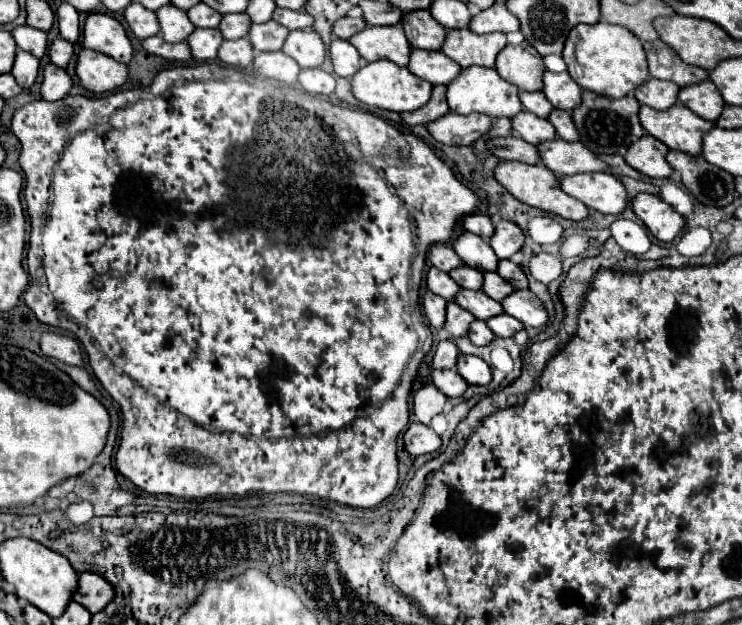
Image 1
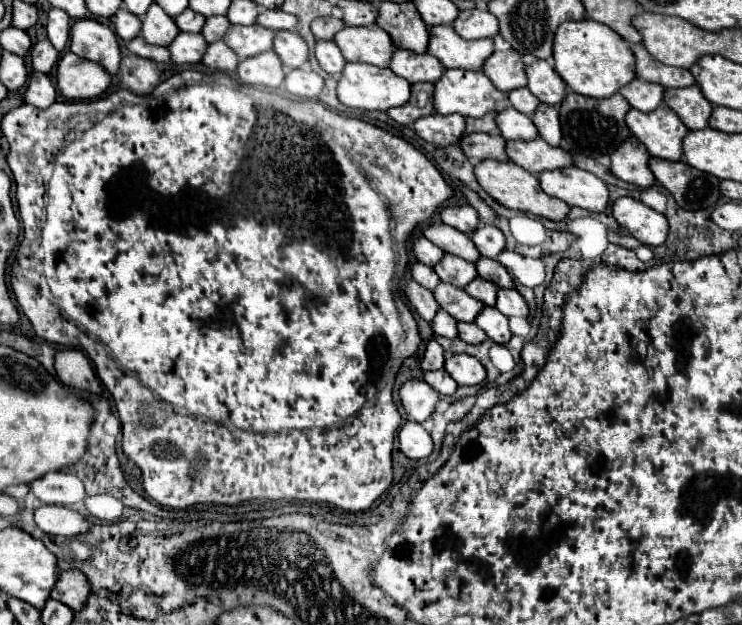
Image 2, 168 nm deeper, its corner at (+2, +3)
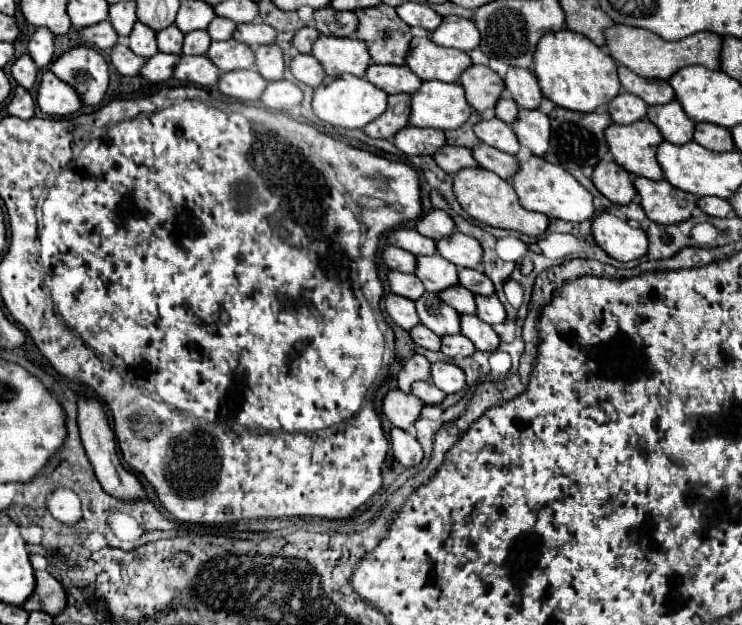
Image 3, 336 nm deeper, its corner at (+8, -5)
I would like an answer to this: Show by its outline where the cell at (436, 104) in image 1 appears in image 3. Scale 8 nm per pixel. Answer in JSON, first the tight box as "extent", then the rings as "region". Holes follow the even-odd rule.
{"extent":[364,95,410,139],"region":[[[390,95],[386,113],[368,123],[364,127],[364,133],[370,137],[392,139],[398,133],[398,129],[408,125],[408,101],[410,95]]]}

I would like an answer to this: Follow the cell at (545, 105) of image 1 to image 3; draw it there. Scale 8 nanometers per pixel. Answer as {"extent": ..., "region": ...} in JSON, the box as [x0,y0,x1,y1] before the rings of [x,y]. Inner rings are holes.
{"extent":[496,99,518,123],"region":[[[500,99],[496,103],[496,117],[502,119],[504,123],[516,121],[516,117],[518,117],[518,105],[516,105],[516,101],[512,101],[512,99]]]}

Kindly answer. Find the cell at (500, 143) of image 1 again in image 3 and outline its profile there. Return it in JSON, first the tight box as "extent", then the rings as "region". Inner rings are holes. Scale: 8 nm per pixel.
{"extent":[434,145,476,173],"region":[[[444,145],[434,155],[434,159],[446,173],[458,173],[464,167],[476,167],[476,159],[472,157],[472,149],[468,149],[468,147]]]}

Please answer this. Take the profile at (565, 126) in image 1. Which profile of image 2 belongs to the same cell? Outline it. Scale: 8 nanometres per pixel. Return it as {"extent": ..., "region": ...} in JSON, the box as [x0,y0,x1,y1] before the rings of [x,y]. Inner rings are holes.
{"extent":[532,103,562,147],"region":[[[540,103],[538,109],[532,115],[532,123],[538,129],[538,135],[552,147],[560,145],[562,139],[562,129],[560,129],[560,121],[558,121],[558,109]]]}

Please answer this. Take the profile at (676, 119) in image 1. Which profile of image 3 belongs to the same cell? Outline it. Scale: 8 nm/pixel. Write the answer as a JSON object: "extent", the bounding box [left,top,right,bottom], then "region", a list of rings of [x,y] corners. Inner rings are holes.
{"extent":[606,119,664,181],"region":[[[648,119],[630,125],[612,123],[606,129],[606,141],[614,161],[632,175],[644,175],[654,181],[664,177],[664,171],[656,161],[656,149],[664,139],[660,137],[660,129]]]}

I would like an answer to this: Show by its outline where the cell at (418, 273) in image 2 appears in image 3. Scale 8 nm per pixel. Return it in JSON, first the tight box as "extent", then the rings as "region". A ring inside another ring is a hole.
{"extent":[388,271,426,301],"region":[[[392,271],[388,275],[388,281],[390,281],[390,291],[396,293],[396,295],[402,295],[402,297],[408,297],[412,301],[420,299],[422,293],[426,291],[422,281],[416,277],[416,275],[410,275],[410,273],[400,273],[400,271]]]}

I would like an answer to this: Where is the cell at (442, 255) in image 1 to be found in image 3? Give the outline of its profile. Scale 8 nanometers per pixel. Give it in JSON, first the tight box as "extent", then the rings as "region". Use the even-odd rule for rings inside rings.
{"extent":[382,245,416,273],"region":[[[388,245],[382,253],[382,259],[394,271],[402,271],[402,273],[414,273],[416,271],[416,255],[408,253],[400,247]]]}

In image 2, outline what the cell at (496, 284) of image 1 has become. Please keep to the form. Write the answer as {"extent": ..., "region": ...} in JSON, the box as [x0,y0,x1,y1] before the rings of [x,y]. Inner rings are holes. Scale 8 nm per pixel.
{"extent":[464,277,498,307],"region":[[[476,277],[474,281],[470,281],[470,283],[464,287],[464,291],[466,291],[470,297],[478,299],[480,303],[484,303],[484,305],[488,305],[488,307],[494,307],[496,289],[498,289],[496,285],[490,285],[490,281],[482,281],[480,277]]]}

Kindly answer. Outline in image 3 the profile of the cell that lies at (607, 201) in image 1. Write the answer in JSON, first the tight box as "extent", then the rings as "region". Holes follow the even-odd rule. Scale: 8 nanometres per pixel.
{"extent":[512,155,594,221],"region":[[[532,155],[528,161],[520,161],[520,171],[514,175],[512,185],[518,193],[518,199],[522,207],[530,211],[540,211],[546,213],[548,217],[564,219],[564,221],[586,221],[592,219],[594,215],[594,197],[560,165],[552,165],[544,161],[542,157]]]}

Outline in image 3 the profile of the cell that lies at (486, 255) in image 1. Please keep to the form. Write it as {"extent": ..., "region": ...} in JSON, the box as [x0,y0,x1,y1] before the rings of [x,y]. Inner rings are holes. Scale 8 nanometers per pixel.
{"extent":[388,229,436,255],"region":[[[398,229],[390,233],[388,243],[402,247],[414,255],[436,255],[436,241],[420,235],[416,229]]]}

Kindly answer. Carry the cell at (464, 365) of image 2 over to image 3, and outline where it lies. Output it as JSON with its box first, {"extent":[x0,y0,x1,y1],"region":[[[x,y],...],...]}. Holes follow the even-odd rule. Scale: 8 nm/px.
{"extent":[432,363,466,393],"region":[[[434,363],[432,379],[436,387],[442,389],[444,393],[460,393],[466,387],[464,371],[454,363]]]}

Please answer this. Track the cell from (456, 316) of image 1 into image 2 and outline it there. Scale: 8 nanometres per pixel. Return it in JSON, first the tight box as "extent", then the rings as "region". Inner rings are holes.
{"extent":[432,311,458,339],"region":[[[438,311],[436,313],[436,317],[432,319],[432,331],[436,333],[436,335],[442,335],[442,337],[448,337],[448,339],[454,339],[456,335],[458,335],[458,331],[456,331],[456,319],[452,319],[446,311]]]}

